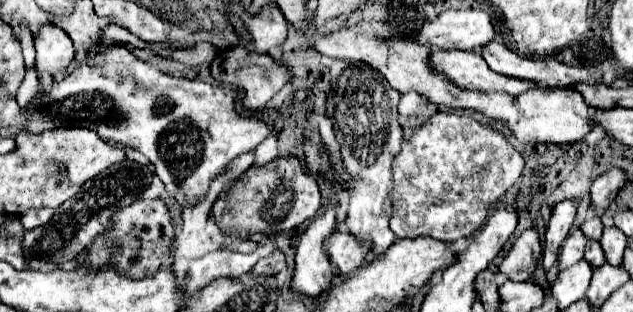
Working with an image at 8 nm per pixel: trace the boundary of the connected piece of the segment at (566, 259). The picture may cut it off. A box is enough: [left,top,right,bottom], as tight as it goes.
[558,228,586,270]

